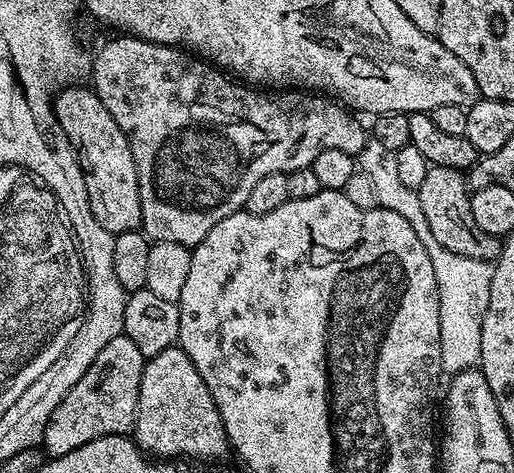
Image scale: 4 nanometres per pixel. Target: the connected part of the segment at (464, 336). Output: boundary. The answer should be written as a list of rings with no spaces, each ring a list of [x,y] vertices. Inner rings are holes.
[[[369,139],[358,154],[359,172],[369,177],[370,184],[374,187],[374,195],[378,195],[379,208],[389,209],[398,215],[402,215],[402,219],[406,219],[406,223],[410,223],[410,227],[414,227],[418,239],[422,239],[422,247],[426,247],[426,251],[430,255],[430,263],[434,263],[434,279],[438,279],[438,299],[440,300],[440,346],[442,347],[440,367],[448,375],[461,373],[463,369],[479,366],[480,363],[482,319],[486,319],[486,307],[490,303],[490,279],[492,278],[493,262],[466,258],[463,255],[454,255],[454,251],[446,251],[446,247],[442,247],[442,243],[438,243],[438,239],[434,239],[430,226],[426,224],[426,215],[422,212],[419,192],[410,187],[405,187],[401,183],[396,167],[396,153],[386,151],[386,146],[383,143]]]

